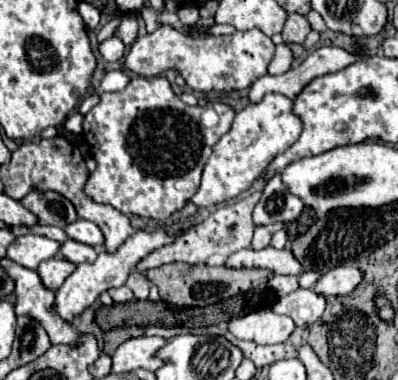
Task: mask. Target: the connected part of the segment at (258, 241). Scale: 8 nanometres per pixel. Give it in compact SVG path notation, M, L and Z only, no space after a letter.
M273 223L273 225L267 225L267 227L257 227L255 235L253 235L253 249L265 249L265 247L269 247L271 235L275 231L279 231L279 229L283 229L283 223Z

